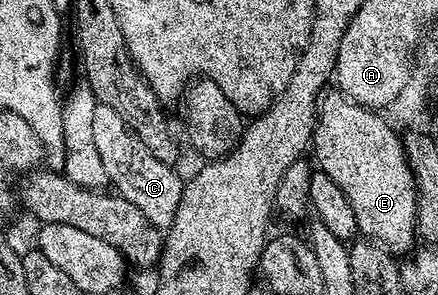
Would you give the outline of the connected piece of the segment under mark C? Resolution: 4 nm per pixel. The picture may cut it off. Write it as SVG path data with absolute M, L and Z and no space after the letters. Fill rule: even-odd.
M96 103L93 109L93 138L97 144L97 154L101 157L101 165L105 165L105 173L110 186L125 201L137 205L152 227L166 229L171 226L173 217L177 213L177 205L181 205L181 193L184 180L179 179L176 168L170 163L157 161L145 145L121 121L120 115L109 105Z

